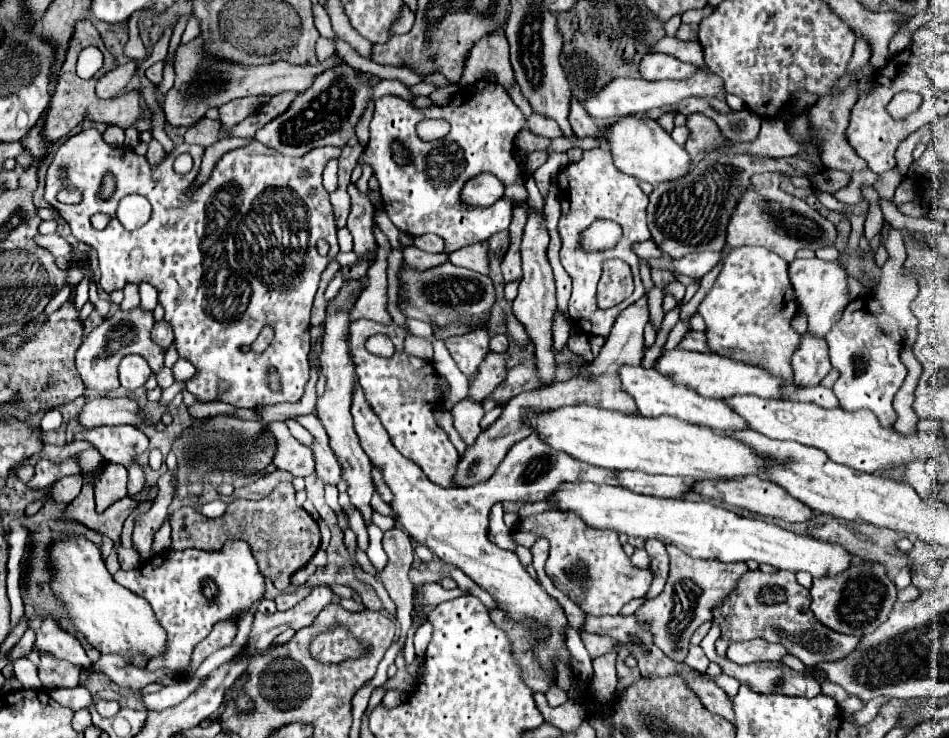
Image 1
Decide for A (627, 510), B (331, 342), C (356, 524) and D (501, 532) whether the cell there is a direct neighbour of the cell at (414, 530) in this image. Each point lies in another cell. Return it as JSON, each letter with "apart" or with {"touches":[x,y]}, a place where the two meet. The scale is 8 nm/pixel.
{"A":{"touches":[583,482]},"B":{"touches":[354,428]},"C":"apart","D":{"touches":[490,538]}}

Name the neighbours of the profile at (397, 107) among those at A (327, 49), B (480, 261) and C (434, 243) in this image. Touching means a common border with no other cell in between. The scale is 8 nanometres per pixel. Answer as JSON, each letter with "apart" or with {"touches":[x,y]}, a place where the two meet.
{"A":"apart","B":{"touches":[467,245]},"C":{"touches":[436,235]}}

